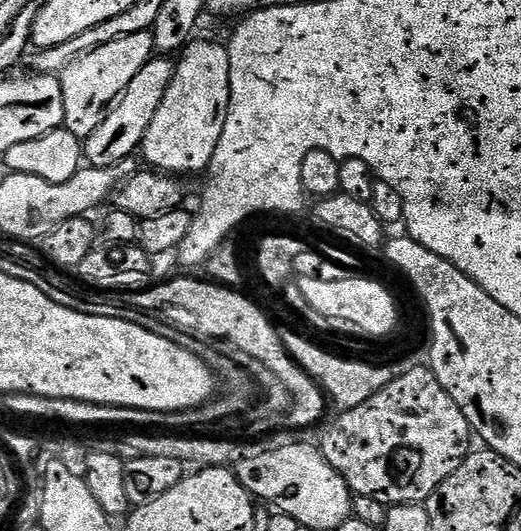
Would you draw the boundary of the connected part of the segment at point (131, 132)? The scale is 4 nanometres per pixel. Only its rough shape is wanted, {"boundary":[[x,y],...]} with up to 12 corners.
{"boundary":[[151,57],[100,129],[89,166],[117,167],[141,148],[175,64]]}

